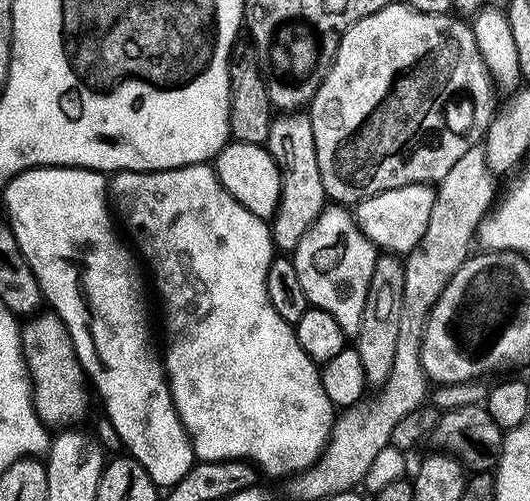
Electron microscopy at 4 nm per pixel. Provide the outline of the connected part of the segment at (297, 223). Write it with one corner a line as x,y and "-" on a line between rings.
289,108
283,114
278,113
273,118
273,130
269,147
281,162
287,175
287,210
285,229
292,238
302,236
315,217
316,212
325,203
325,189
321,170
317,170
317,150
313,142
313,126
310,111
303,112

